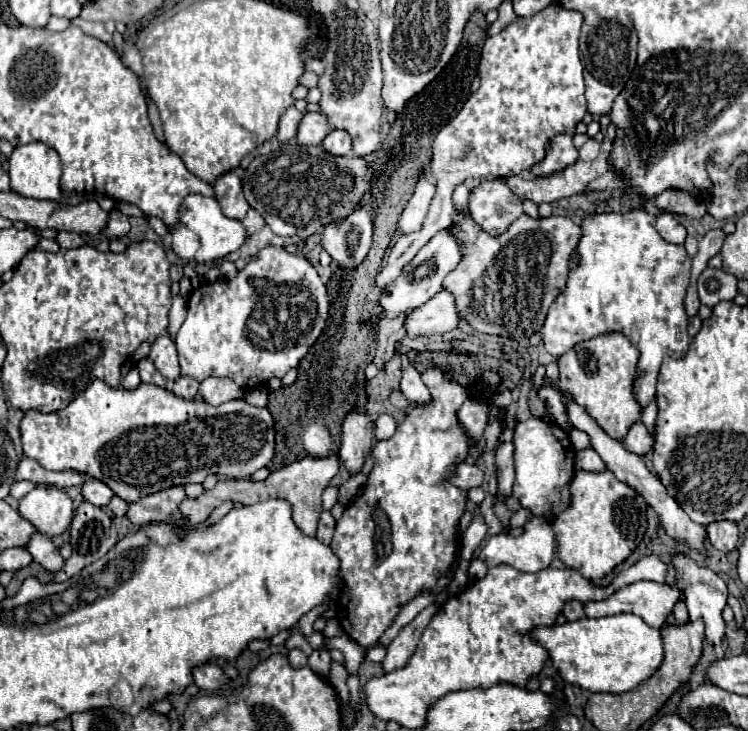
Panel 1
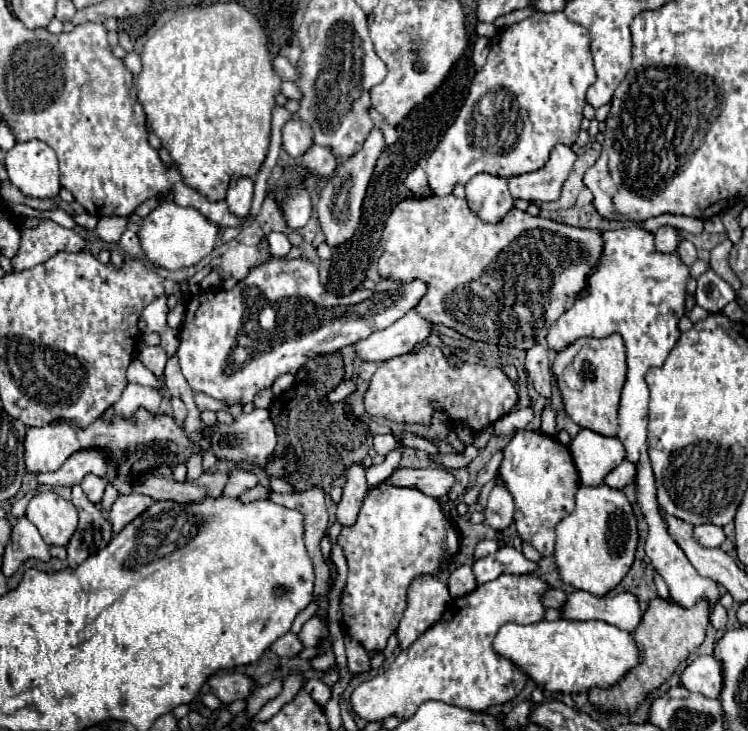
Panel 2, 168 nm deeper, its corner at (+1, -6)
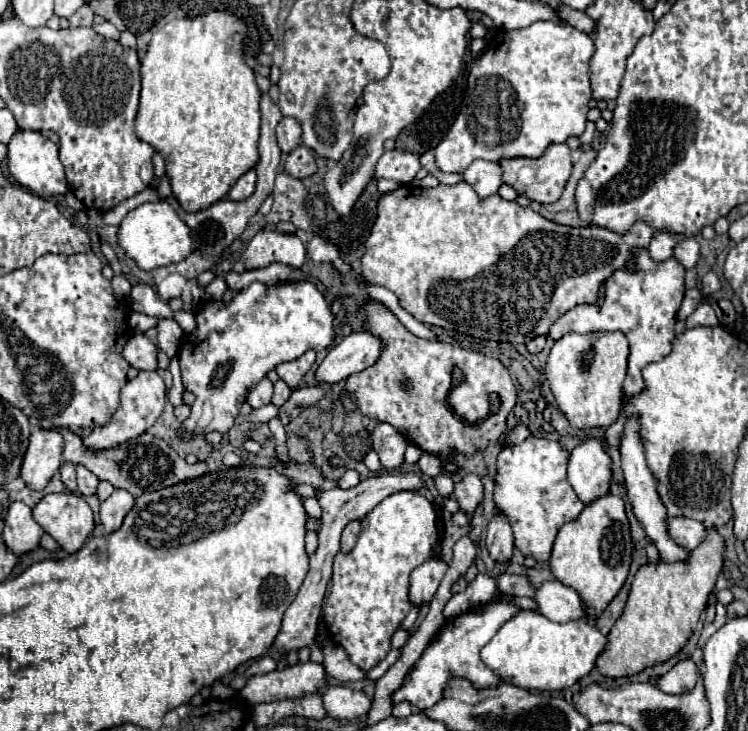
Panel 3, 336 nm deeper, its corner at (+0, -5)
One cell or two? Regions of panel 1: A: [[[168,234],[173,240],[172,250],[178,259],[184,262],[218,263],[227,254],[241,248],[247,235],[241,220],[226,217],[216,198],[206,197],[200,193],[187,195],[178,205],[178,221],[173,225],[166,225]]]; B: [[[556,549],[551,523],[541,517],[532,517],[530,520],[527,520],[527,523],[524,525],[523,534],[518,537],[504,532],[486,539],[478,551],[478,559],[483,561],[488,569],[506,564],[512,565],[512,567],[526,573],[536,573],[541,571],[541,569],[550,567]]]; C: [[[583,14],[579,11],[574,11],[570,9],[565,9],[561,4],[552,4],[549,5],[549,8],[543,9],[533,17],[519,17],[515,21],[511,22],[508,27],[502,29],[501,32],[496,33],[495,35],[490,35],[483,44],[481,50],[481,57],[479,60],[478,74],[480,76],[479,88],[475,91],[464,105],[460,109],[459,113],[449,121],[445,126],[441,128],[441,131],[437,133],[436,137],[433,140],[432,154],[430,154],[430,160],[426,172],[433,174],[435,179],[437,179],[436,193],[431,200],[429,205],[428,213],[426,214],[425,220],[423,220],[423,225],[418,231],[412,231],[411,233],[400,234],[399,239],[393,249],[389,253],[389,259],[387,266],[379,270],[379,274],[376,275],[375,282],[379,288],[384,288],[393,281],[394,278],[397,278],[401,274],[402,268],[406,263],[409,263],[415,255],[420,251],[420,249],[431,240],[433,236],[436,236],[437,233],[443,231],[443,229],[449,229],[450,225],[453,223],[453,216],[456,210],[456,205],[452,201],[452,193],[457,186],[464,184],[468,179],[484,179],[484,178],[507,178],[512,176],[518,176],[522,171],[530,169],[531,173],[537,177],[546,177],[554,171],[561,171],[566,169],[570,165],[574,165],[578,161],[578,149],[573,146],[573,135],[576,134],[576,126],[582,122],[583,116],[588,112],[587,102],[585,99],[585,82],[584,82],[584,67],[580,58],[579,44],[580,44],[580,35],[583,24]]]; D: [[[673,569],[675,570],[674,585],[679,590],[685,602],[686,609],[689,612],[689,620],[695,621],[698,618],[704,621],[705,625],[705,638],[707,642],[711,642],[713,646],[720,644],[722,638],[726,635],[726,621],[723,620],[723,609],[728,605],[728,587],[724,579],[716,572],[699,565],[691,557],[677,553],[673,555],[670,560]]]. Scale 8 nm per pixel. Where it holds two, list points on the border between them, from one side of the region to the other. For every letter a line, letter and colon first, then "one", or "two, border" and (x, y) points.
A: one
B: one
C: two, border (572, 137), (568, 134), (557, 134), (545, 147), (544, 159), (537, 162), (530, 169)
D: one

